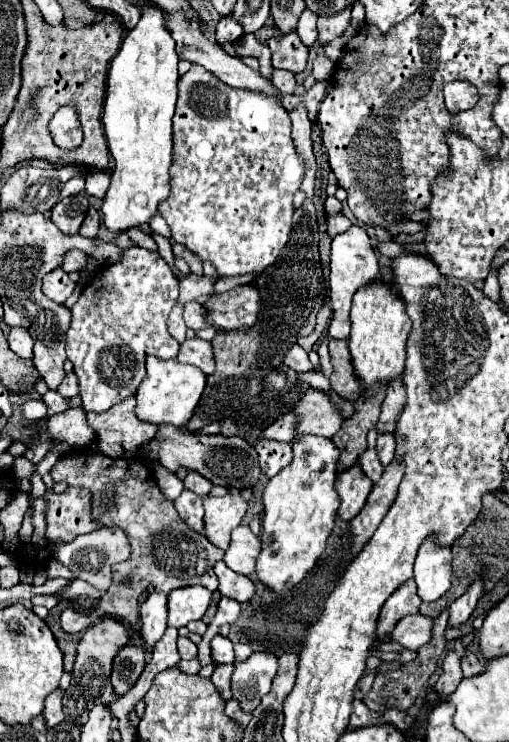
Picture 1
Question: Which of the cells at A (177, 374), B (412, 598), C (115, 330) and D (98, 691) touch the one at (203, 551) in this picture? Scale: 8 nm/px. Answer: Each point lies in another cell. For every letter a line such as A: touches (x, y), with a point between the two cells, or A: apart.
A: touches (140, 418)
B: apart
C: touches (111, 406)
D: touches (106, 617)

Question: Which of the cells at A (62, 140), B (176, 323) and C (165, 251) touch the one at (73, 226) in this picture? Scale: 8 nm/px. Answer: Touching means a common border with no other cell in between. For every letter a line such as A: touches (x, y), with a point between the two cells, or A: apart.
A: apart
B: apart
C: apart

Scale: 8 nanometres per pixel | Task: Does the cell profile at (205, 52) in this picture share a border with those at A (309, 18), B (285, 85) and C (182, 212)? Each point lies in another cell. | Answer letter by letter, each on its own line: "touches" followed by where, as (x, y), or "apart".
A: apart
B: touches (275, 87)
C: touches (236, 87)

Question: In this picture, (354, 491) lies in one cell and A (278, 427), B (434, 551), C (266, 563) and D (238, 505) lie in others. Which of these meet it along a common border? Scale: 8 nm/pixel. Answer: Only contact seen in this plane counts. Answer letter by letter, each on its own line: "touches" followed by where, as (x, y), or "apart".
A: apart
B: apart
C: touches (338, 495)
D: apart

